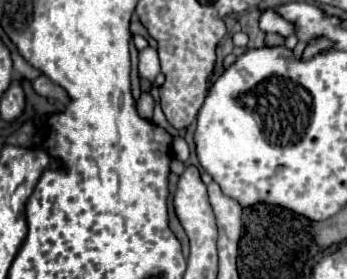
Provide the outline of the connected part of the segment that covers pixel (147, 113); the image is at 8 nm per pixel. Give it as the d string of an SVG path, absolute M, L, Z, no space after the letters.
M143 93L141 99L139 99L139 105L137 105L137 113L143 117L143 119L151 119L153 117L153 97L149 93Z

